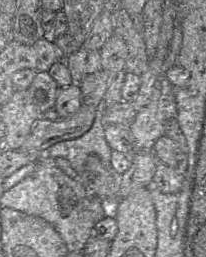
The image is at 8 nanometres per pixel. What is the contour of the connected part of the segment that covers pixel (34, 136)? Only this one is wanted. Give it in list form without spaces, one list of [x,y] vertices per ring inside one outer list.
[[[82,106],[76,114],[69,118],[59,120],[39,118],[18,150],[46,150],[59,142],[77,139],[90,130],[100,117],[100,110]]]

